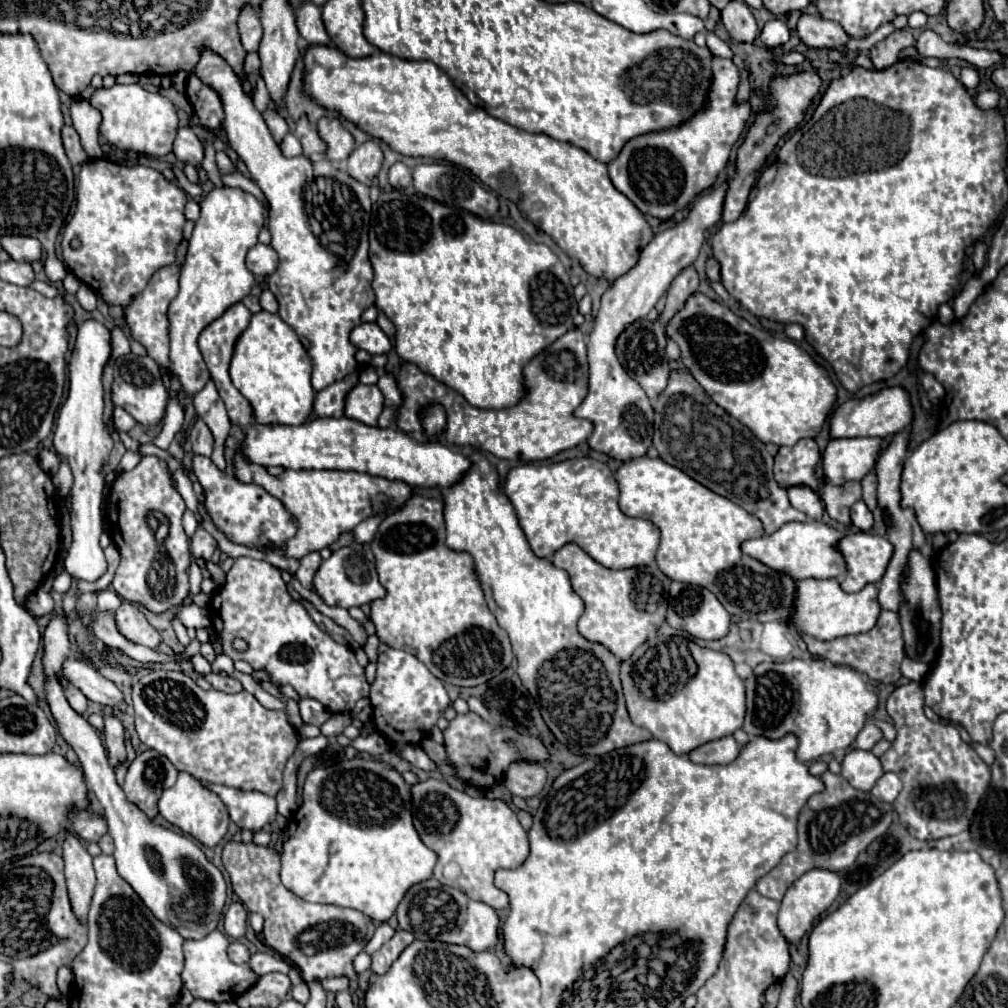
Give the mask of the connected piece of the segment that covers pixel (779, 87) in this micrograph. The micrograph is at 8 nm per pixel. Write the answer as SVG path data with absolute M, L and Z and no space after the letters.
M796 71L788 77L772 77L770 79L770 101L772 107L756 113L742 145L738 147L738 155L736 155L736 175L728 181L728 189L726 189L726 197L724 197L724 209L722 209L722 221L736 221L740 217L740 213L746 209L748 203L748 195L752 185L756 183L756 175L762 169L764 161L768 155L772 155L774 147L778 145L778 141L792 129L796 129L800 125L800 121L804 119L810 103L814 101L818 89L822 85L822 79L818 77L818 73L814 71Z

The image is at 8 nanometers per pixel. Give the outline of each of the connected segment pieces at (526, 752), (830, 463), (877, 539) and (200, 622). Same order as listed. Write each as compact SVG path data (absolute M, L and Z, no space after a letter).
M468 711L464 715L456 715L448 727L444 729L444 747L446 747L446 759L448 763L454 767L454 775L476 787L476 789L492 789L496 787L508 767L512 763L546 763L548 761L548 749L544 747L544 743L530 735L530 733L518 733L516 729L504 727L504 725L494 725L490 721L484 721L480 715Z
M854 437L854 439L832 439L822 455L824 475L834 485L846 481L860 481L876 465L882 451L880 437Z
M862 531L844 537L838 549L848 565L846 575L840 579L846 593L856 593L868 583L878 583L894 553L894 545L886 537Z
M190 605L190 607L180 607L178 619L184 623L184 627L208 627L210 625L210 617L206 609L200 609L198 605Z

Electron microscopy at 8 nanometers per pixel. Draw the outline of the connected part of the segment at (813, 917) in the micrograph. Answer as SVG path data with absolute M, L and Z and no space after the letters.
M812 869L810 873L804 873L784 895L782 907L778 911L778 929L784 935L788 943L800 943L806 933L814 927L818 917L834 903L834 899L840 893L840 877L836 873L830 873L826 869Z

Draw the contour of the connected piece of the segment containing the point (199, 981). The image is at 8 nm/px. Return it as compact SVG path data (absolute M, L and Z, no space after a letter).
M220 931L210 933L202 941L184 941L184 955L186 955L186 967L182 971L182 983L184 987L196 997L212 1003L230 1001L246 993L260 977L250 969L250 965L236 965L230 961L228 953L228 939Z

